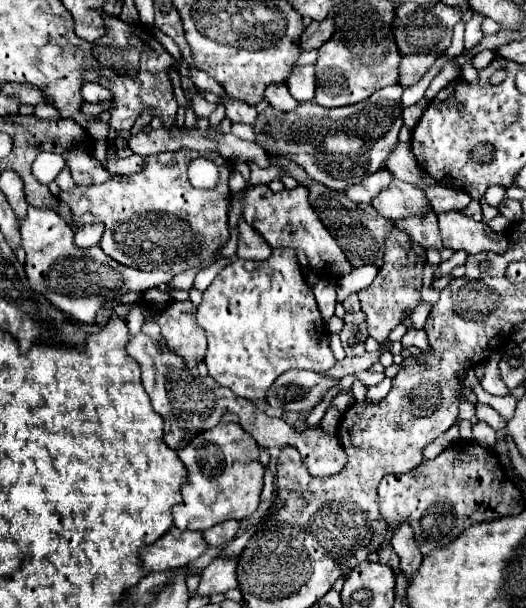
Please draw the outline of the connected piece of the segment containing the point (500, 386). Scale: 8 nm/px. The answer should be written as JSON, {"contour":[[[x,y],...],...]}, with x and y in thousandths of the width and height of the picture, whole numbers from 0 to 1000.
{"contour":[[[947,572],[933,579],[930,592],[922,595],[922,605],[926,605],[922,622],[914,625],[918,641],[930,645],[930,648],[937,648],[937,651],[964,651],[964,648],[968,648],[968,638],[956,632],[956,625],[952,625],[952,618],[949,618],[947,597],[954,581]]]}

